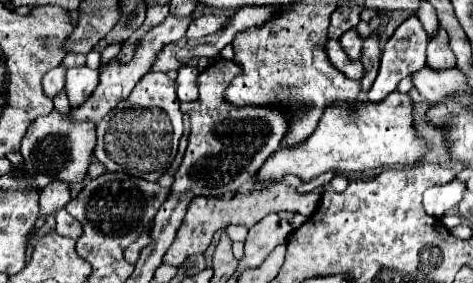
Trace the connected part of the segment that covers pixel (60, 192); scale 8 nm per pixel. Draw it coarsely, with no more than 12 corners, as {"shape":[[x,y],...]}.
{"shape":[[51,181],[41,193],[43,219],[71,201],[71,187],[65,181]]}

